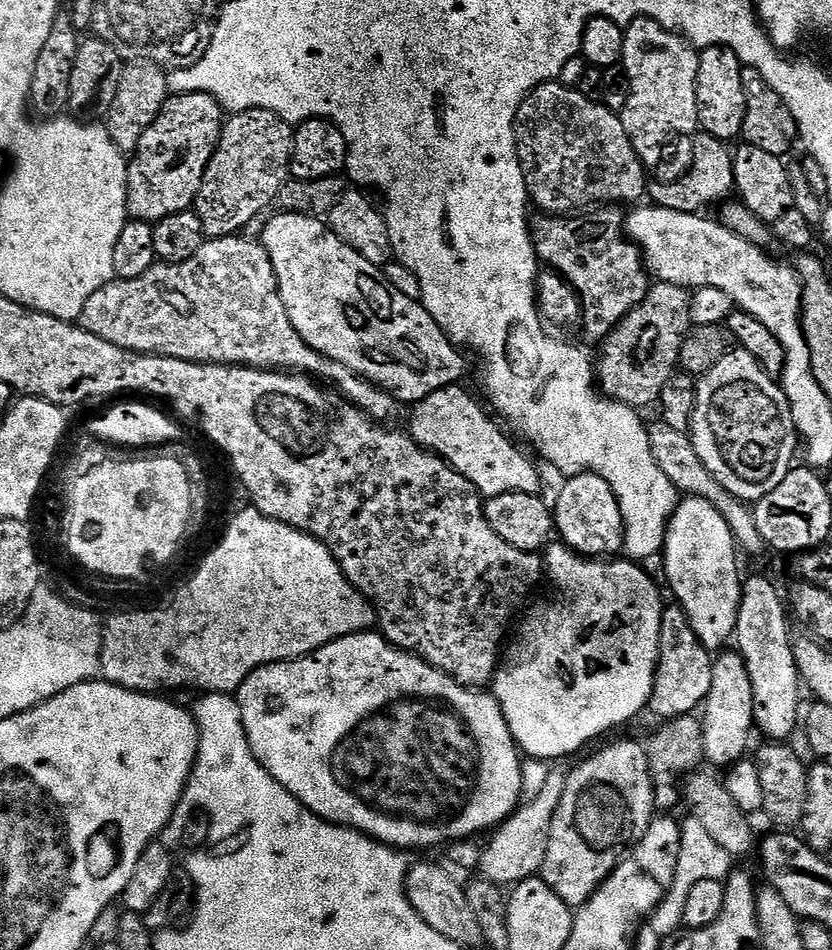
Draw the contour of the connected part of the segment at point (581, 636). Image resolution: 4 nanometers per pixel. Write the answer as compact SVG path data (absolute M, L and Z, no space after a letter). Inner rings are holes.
M563 542L549 543L546 549L546 576L556 587L556 605L549 612L544 612L535 620L528 616L520 628L520 637L511 644L503 657L502 663L496 669L494 677L494 695L500 703L502 714L508 723L508 729L525 757L553 762L563 756L572 756L579 748L587 746L591 740L607 734L611 728L620 728L627 720L632 720L641 711L647 709L648 699L652 693L652 683L656 677L656 661L660 659L660 623L664 613L665 601L660 601L660 588L639 568L639 563L628 558L585 558L573 552Z

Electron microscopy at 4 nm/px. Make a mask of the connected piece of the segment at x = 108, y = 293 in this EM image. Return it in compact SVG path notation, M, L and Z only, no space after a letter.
M237 234L234 236L223 236L217 240L208 238L205 239L202 250L198 250L198 254L194 254L194 258L186 258L186 262L181 264L157 262L153 268L146 270L146 274L142 274L142 278L111 280L106 286L102 286L102 290L94 290L94 294L90 294L90 302L86 302L86 306L80 315L79 327L85 328L90 334L94 334L98 338L102 338L127 352L141 352L151 356L169 356L170 358L185 360L186 362L194 362L195 364L239 364L246 368L267 368L269 370L283 370L289 374L303 374L309 378L315 378L325 385L334 386L335 391L339 392L348 403L361 408L373 420L377 422L396 422L392 420L399 418L402 405L395 396L391 396L383 388L376 387L372 381L364 379L354 370L342 366L342 362L334 362L330 358L326 358L321 352L310 347L298 334L298 330L294 330L294 322L290 322L290 314L286 314L286 306L282 302L282 294L278 286L278 278L274 274L274 266L270 262L270 254L259 239L247 240L246 237L247 235Z

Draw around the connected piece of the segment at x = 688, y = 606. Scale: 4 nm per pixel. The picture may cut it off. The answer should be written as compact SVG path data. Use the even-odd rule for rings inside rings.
M688 496L677 503L675 514L672 515L668 523L668 530L665 536L665 542L662 549L662 561L664 560L664 572L666 574L668 584L673 594L677 598L677 600L675 601L680 605L683 611L687 613L689 618L691 618L691 625L693 626L695 633L698 634L699 640L702 642L704 646L706 646L708 651L711 652L721 651L726 646L724 644L727 641L729 643L735 635L738 610L740 609L740 602L743 596L742 575L740 576L740 572L738 570L737 557L739 558L738 545L735 540L733 532L730 530L729 523L726 522L725 518L722 517L722 514L718 513L718 510L714 509L712 503L707 502L707 500L703 498L703 496Z

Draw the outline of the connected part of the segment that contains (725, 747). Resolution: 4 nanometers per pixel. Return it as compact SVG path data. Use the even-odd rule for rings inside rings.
M723 651L713 661L710 692L702 705L704 714L700 716L705 761L722 768L729 768L745 757L745 745L755 727L753 687L748 664L741 658L739 651L728 651Z

